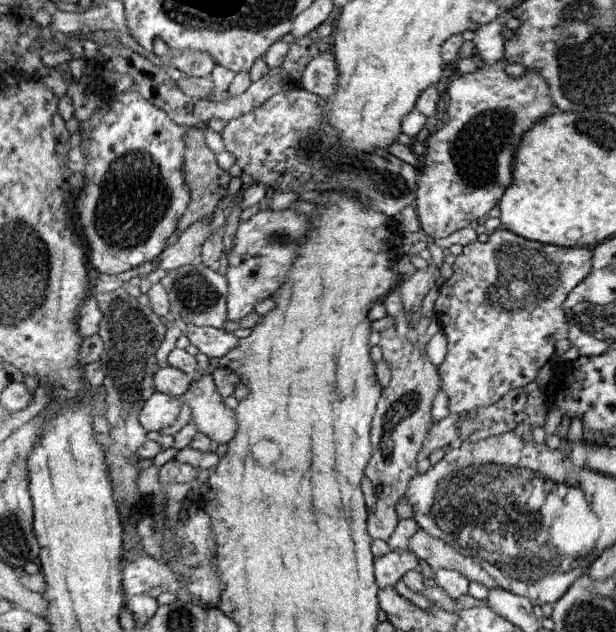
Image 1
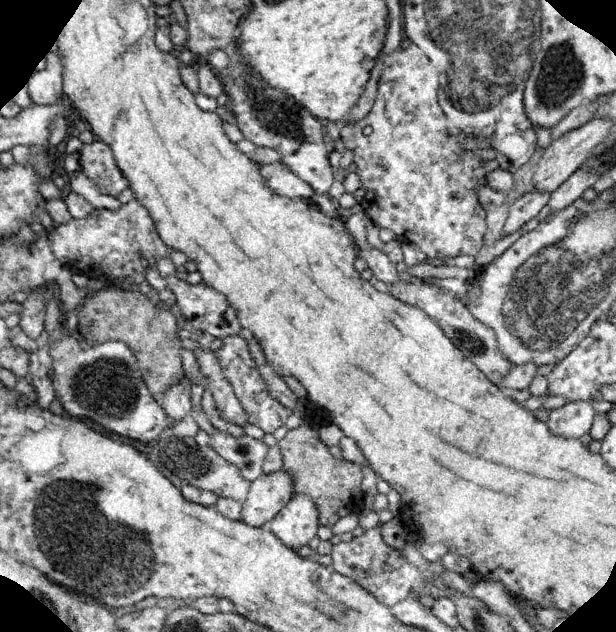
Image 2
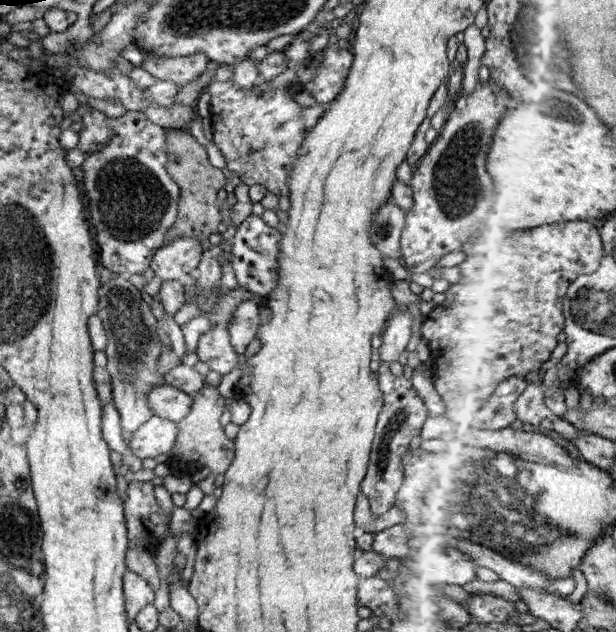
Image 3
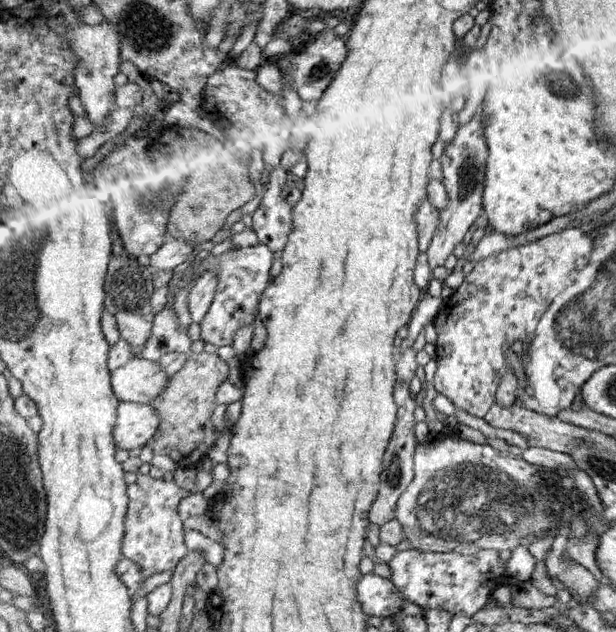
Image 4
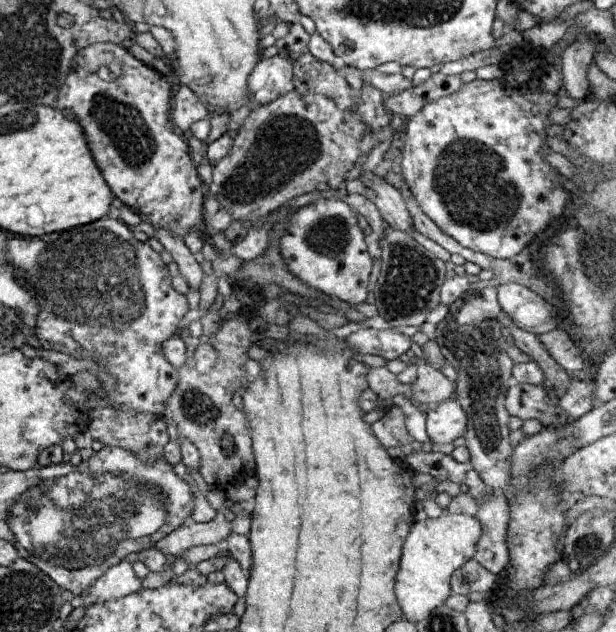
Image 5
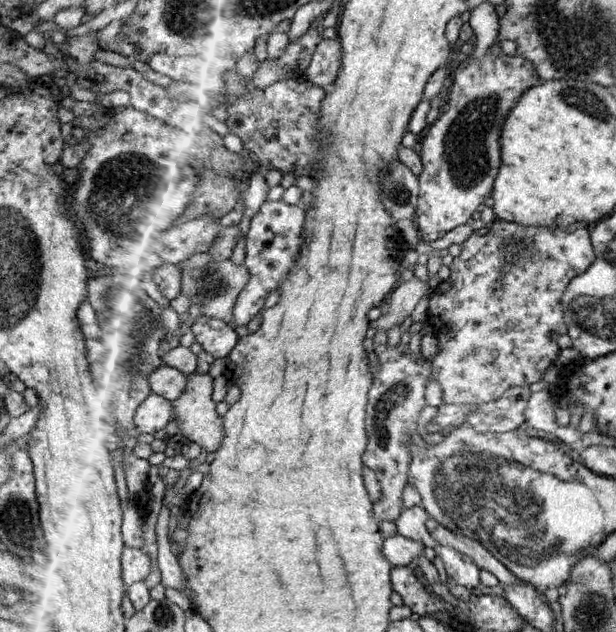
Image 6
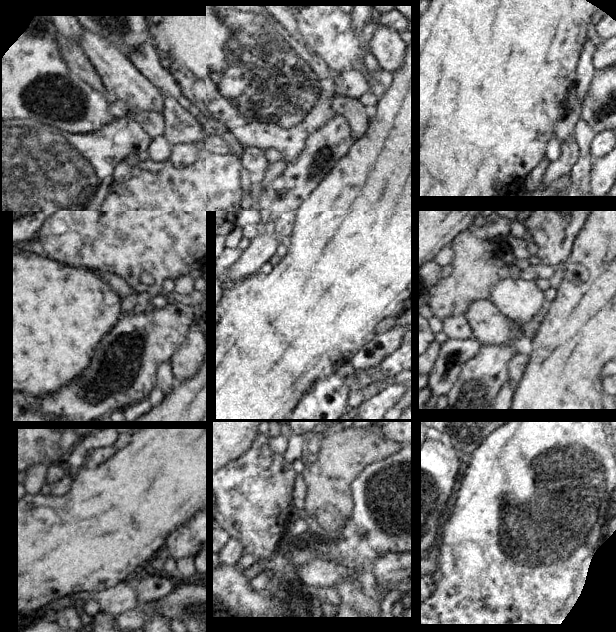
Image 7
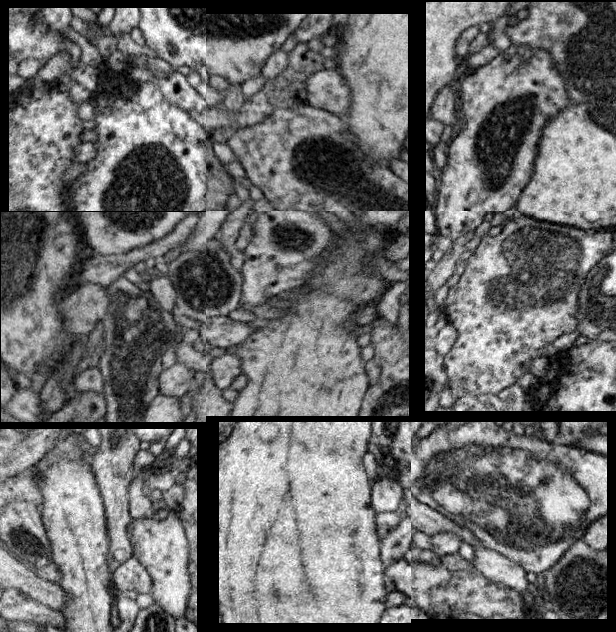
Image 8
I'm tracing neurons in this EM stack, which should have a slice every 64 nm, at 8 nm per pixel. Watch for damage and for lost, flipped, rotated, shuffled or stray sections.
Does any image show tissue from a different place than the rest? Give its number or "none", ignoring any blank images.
none

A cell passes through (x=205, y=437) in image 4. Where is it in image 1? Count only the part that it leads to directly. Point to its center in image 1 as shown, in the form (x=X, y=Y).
(x=213, y=419)

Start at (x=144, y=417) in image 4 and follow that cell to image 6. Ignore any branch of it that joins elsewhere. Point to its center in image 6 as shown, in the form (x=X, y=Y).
(x=153, y=416)

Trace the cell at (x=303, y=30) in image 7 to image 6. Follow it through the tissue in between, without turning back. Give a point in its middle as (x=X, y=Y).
(x=459, y=568)

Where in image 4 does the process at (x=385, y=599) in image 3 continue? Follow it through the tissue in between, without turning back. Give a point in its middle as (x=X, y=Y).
(x=379, y=596)

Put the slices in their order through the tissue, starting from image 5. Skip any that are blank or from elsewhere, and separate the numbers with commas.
5, 8, 1, 6, 3, 7, 2, 4

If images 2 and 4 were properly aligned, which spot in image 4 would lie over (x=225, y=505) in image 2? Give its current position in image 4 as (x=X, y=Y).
(x=115, y=354)

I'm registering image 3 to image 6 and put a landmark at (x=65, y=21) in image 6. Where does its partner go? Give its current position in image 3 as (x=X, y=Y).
(x=56, y=18)

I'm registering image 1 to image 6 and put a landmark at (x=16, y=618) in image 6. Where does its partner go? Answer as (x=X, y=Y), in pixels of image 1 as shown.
(x=6, y=627)

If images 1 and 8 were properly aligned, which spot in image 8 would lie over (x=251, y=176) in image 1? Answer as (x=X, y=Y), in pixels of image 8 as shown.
(x=260, y=189)

